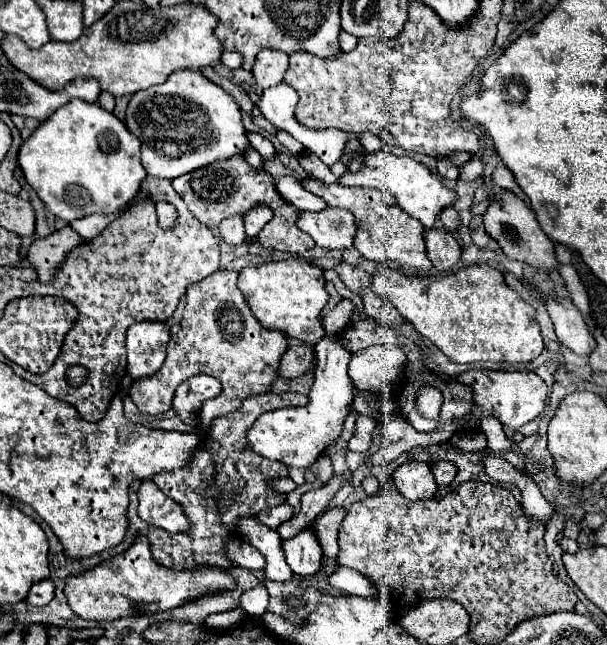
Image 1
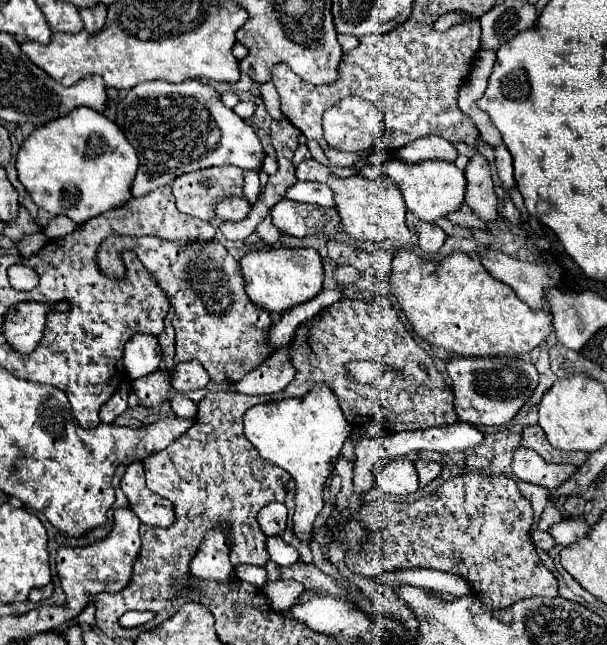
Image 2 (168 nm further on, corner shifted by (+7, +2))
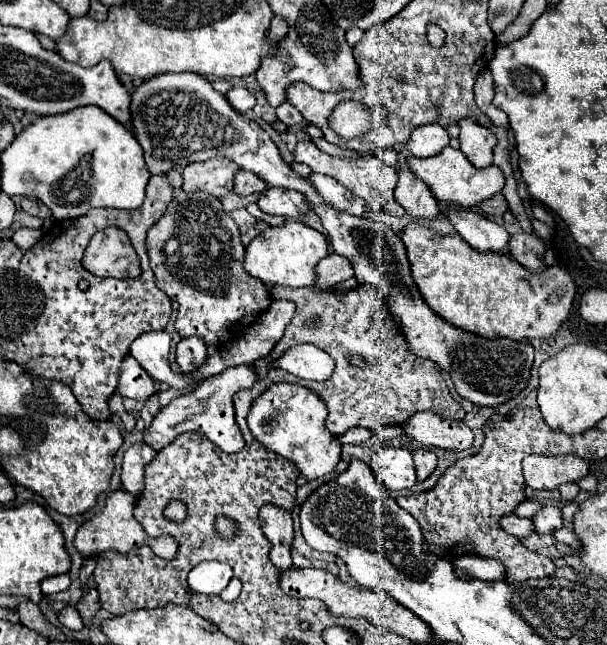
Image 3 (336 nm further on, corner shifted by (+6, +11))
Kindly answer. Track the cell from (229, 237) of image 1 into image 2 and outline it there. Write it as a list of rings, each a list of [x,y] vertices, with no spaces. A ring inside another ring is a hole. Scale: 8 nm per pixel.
[[[228,197],[216,205],[216,215],[222,221],[242,221],[250,211],[250,203],[244,197]]]

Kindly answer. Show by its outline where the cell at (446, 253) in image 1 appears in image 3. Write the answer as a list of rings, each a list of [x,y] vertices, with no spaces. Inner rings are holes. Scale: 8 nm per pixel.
[[[401,152],[399,160],[399,184],[395,188],[395,200],[405,208],[405,212],[415,220],[427,220],[433,222],[439,216],[437,200],[433,200],[433,194],[421,180],[417,180],[409,168],[405,168],[405,158],[409,152]]]

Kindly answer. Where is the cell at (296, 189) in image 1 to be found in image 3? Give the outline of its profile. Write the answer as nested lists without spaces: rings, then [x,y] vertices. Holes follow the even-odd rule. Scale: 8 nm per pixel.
[[[317,172],[309,174],[307,178],[313,184],[315,192],[323,198],[325,204],[337,208],[339,212],[347,212],[351,216],[363,216],[365,214],[365,204],[361,204],[361,200],[357,200],[355,196],[351,196],[351,192],[347,192],[333,178],[329,178],[325,174],[317,174]]]

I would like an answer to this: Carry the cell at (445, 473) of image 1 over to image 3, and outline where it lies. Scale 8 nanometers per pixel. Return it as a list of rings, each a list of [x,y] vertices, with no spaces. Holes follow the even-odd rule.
[[[413,450],[413,460],[415,460],[415,470],[417,470],[419,482],[423,482],[437,466],[437,456],[431,450]]]

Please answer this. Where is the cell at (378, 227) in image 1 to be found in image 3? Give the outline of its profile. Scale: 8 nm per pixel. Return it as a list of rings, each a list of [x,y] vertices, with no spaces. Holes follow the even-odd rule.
[[[311,140],[307,142],[299,142],[297,148],[295,148],[295,160],[297,162],[303,162],[307,164],[313,172],[321,172],[321,174],[327,174],[331,178],[335,178],[339,184],[343,184],[353,196],[361,198],[367,206],[369,212],[387,212],[391,216],[397,216],[397,218],[403,218],[405,216],[405,210],[395,202],[395,188],[397,188],[397,168],[393,166],[387,166],[377,154],[365,154],[357,160],[347,160],[347,158],[333,158],[325,152],[321,152]]]

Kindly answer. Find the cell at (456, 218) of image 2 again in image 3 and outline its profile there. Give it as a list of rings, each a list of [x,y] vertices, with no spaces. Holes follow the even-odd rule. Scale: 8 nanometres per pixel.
[[[499,192],[497,196],[493,196],[493,198],[489,198],[489,200],[485,200],[485,202],[481,202],[479,204],[479,210],[485,214],[485,216],[497,216],[497,218],[501,218],[505,212],[507,212],[507,200],[503,198],[503,194]]]

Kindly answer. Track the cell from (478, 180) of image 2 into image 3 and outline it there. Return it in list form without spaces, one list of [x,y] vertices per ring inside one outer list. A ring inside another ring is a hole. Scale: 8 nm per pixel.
[[[461,120],[459,128],[461,128],[459,134],[461,152],[467,156],[467,160],[475,168],[487,168],[489,164],[493,164],[493,152],[491,152],[495,146],[493,130],[479,126],[473,120]]]

